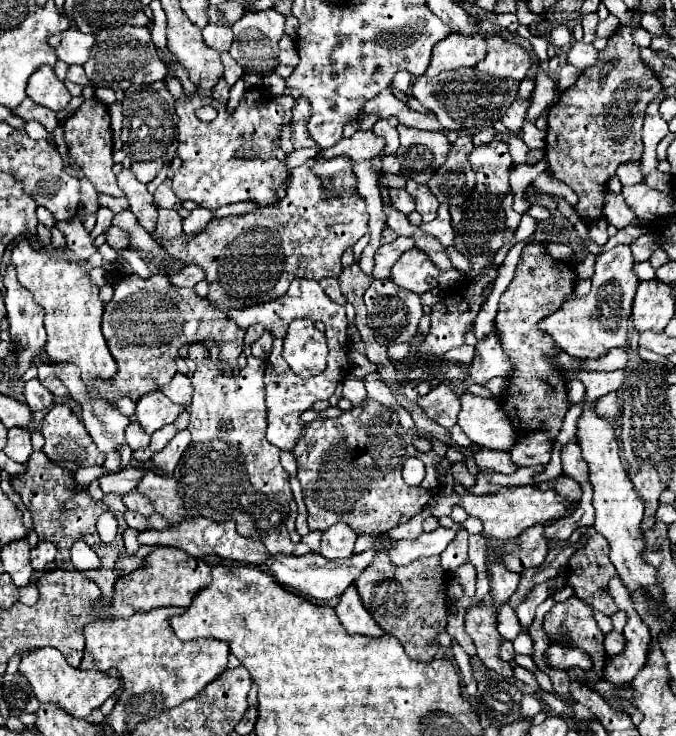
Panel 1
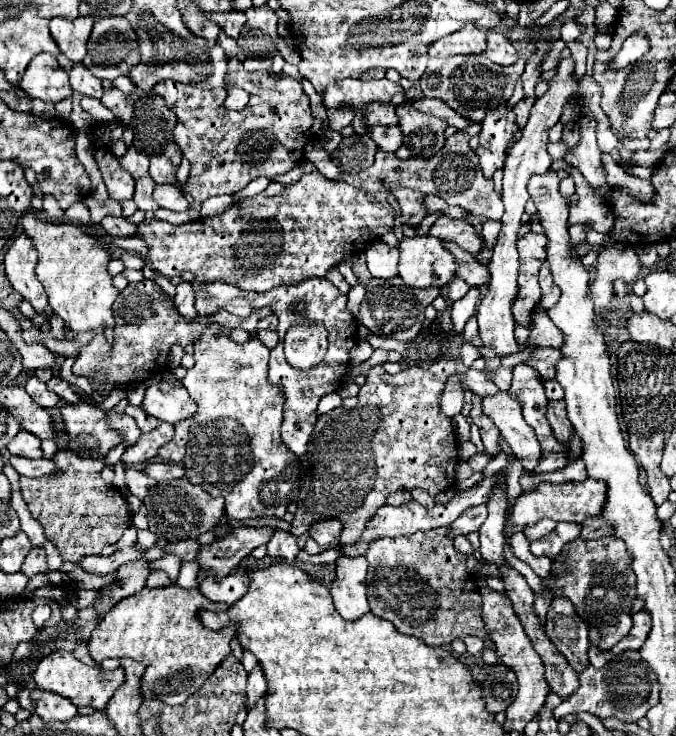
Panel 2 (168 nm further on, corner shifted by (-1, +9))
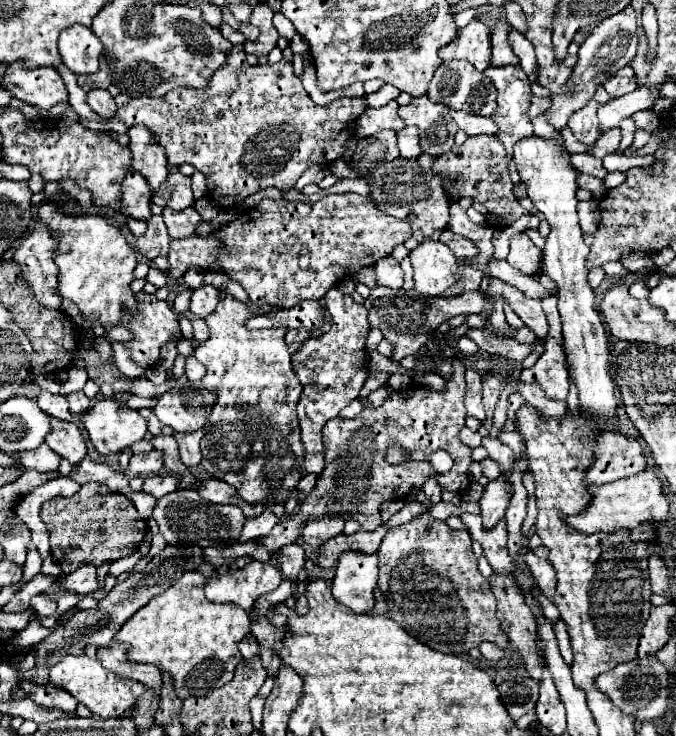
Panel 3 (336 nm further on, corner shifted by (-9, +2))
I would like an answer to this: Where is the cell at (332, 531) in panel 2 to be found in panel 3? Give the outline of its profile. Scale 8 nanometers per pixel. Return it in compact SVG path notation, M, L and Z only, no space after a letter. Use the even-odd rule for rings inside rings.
M332 518L332 520L308 520L308 524L304 524L304 532L302 532L302 540L310 546L322 546L326 540L334 538L336 534L340 534L344 528L344 520L340 518Z

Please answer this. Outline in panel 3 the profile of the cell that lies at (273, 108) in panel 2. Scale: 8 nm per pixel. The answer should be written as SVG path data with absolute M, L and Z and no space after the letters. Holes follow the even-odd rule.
M236 44L228 50L226 64L220 66L210 82L208 88L176 88L162 98L130 98L126 94L118 94L118 118L130 126L146 126L156 136L160 146L166 150L170 164L192 164L206 176L208 196L222 208L230 208L240 204L246 196L256 194L264 188L278 188L290 190L294 188L296 180L314 164L326 166L330 146L338 140L338 158L344 154L344 144L356 134L356 120L368 108L366 96L362 98L340 98L334 104L318 106L314 104L304 88L302 80L294 74L290 60L280 60L276 64L256 64L250 66L246 62L246 52L242 44Z

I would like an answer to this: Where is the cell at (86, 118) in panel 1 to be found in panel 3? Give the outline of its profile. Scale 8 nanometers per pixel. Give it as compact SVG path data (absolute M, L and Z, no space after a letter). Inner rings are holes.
M132 172L122 182L122 214L136 218L136 220L148 220L152 216L150 212L150 200L152 200L152 188L148 188L144 176L134 176Z

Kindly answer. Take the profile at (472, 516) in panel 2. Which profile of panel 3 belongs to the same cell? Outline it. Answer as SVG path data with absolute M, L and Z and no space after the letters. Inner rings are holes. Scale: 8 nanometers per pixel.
M492 480L488 482L484 496L480 498L484 528L492 528L508 508L508 500L512 498L512 486L506 480Z

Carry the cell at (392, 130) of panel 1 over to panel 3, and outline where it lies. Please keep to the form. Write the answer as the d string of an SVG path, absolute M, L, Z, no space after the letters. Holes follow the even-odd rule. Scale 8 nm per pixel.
M392 100L382 108L368 108L358 118L358 136L372 136L380 130L402 130L404 122L398 116L398 102Z

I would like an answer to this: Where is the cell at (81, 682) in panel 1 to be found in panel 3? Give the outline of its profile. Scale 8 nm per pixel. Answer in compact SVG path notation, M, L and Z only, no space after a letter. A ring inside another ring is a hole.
M66 656L56 666L50 668L50 684L70 692L80 704L84 704L94 716L118 718L122 716L144 692L144 684L128 678L118 678L112 670L106 670L98 658L88 656Z

